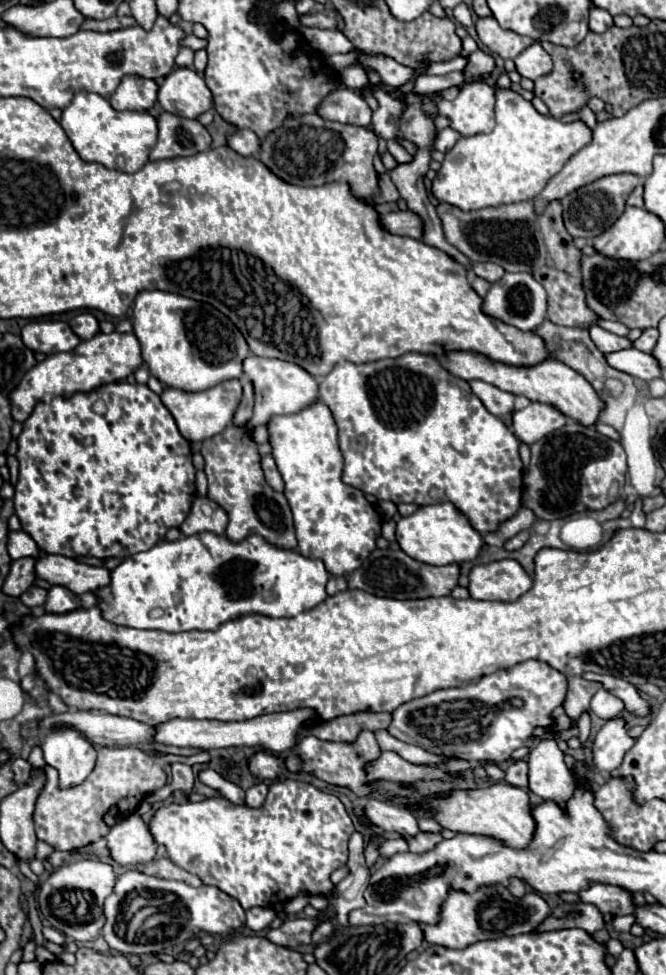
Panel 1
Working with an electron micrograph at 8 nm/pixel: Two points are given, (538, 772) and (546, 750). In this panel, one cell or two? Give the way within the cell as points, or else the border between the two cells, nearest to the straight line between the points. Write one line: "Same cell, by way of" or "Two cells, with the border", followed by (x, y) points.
Same cell, by way of (544, 763)

